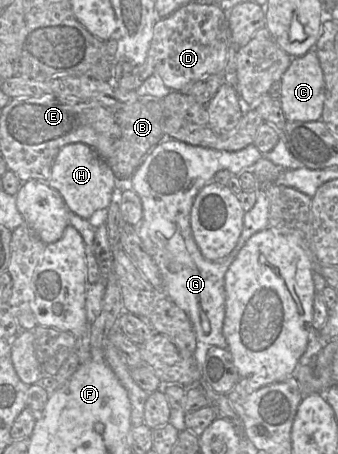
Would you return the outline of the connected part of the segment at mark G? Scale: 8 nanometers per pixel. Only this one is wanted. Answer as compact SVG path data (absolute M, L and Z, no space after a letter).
M165 138L148 153L133 173L128 185L137 193L142 202L142 219L133 227L161 273L162 292L188 315L197 342L223 349L228 347L222 331L225 316L225 274L242 247L235 250L230 257L218 261L209 261L204 258L192 235L190 211L198 192L213 181L213 176L217 171L226 169L233 175L238 175L242 170L251 170L260 158L262 158L262 153L254 144L238 151L225 151Z

